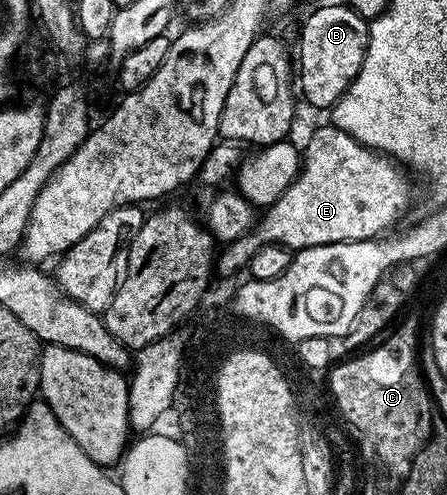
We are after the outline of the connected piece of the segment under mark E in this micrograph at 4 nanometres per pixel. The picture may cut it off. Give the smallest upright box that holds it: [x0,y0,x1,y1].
[216,125,413,275]

